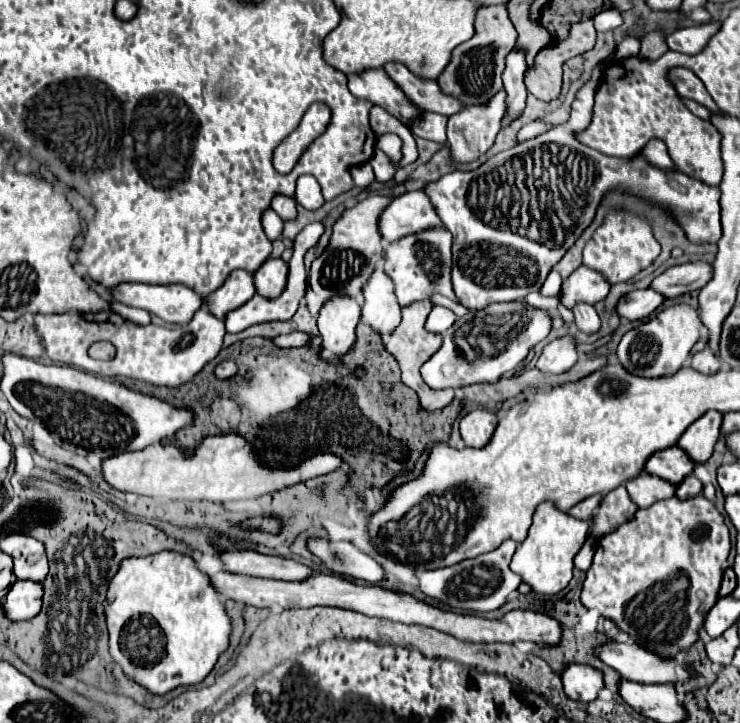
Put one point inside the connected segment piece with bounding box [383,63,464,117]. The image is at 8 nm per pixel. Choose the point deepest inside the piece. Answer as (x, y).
(425, 94)

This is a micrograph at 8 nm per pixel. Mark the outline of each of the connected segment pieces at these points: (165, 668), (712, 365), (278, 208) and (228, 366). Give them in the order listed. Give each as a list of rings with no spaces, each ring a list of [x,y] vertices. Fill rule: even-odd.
[[[162,551],[162,553],[154,553],[148,557],[128,557],[120,563],[120,569],[116,573],[116,577],[110,581],[108,587],[108,595],[106,595],[106,603],[104,603],[104,611],[106,611],[106,621],[108,621],[108,633],[110,633],[110,655],[112,659],[124,669],[124,673],[134,679],[136,683],[140,683],[142,687],[146,687],[150,693],[168,693],[172,691],[176,685],[196,685],[200,683],[216,665],[218,657],[228,649],[230,645],[230,633],[232,633],[232,619],[226,613],[224,603],[218,599],[216,589],[212,587],[212,581],[206,573],[202,573],[194,559],[190,555],[184,553],[176,553],[176,551]]]
[[[702,349],[692,357],[692,367],[704,375],[712,375],[720,369],[720,361],[710,349]]]
[[[276,195],[272,201],[272,209],[282,217],[282,221],[294,221],[298,211],[296,211],[296,201],[292,197],[280,197]]]
[[[224,361],[218,364],[214,370],[214,374],[219,379],[229,379],[235,376],[238,368],[233,361]]]

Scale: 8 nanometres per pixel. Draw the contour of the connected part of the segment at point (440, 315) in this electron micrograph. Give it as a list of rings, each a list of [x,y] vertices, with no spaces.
[[[434,305],[424,327],[432,333],[444,333],[454,321],[456,321],[456,315],[450,309],[446,309],[442,305]]]

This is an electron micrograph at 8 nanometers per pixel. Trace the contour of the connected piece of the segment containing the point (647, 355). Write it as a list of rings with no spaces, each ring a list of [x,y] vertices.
[[[672,305],[660,311],[650,323],[642,323],[622,337],[616,349],[618,361],[628,373],[634,373],[638,377],[670,377],[686,363],[690,349],[700,337],[700,327],[702,323],[692,307]]]

